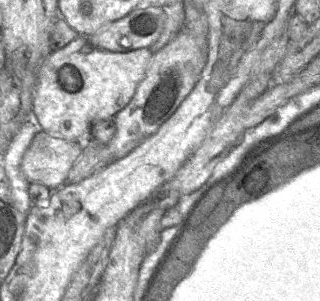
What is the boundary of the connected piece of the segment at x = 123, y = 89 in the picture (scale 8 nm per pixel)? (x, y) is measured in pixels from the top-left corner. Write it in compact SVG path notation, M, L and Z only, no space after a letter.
M78 36L64 48L53 51L42 63L32 98L33 119L38 126L55 136L84 144L91 141L93 123L113 118L132 99L137 86L144 78L153 54L147 48L130 52L110 52L94 47L88 38Z

